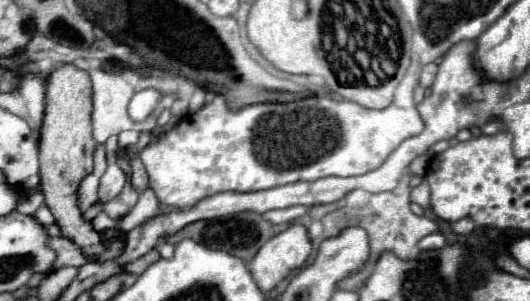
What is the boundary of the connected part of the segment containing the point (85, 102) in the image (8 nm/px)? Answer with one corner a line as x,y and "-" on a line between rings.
61,64
59,68
55,68
51,72
51,76
47,80
47,110
45,110
45,120
43,120
43,128
41,128
41,140
39,140
41,192
45,194
45,204
49,206
49,210
55,216
55,224
59,226
61,236
69,238
71,242
81,246
81,250
85,252
85,256
89,260
107,262
107,260
113,260
113,258
123,254
127,238
125,238
125,234
119,234
115,240
105,244
101,238
101,232
97,232
93,228
93,222
83,216
79,202
77,202
77,190
79,190
81,180
85,178
85,174
93,172
95,148
97,148
97,144
91,136
91,80
89,80
89,74
83,70
77,70
73,64

